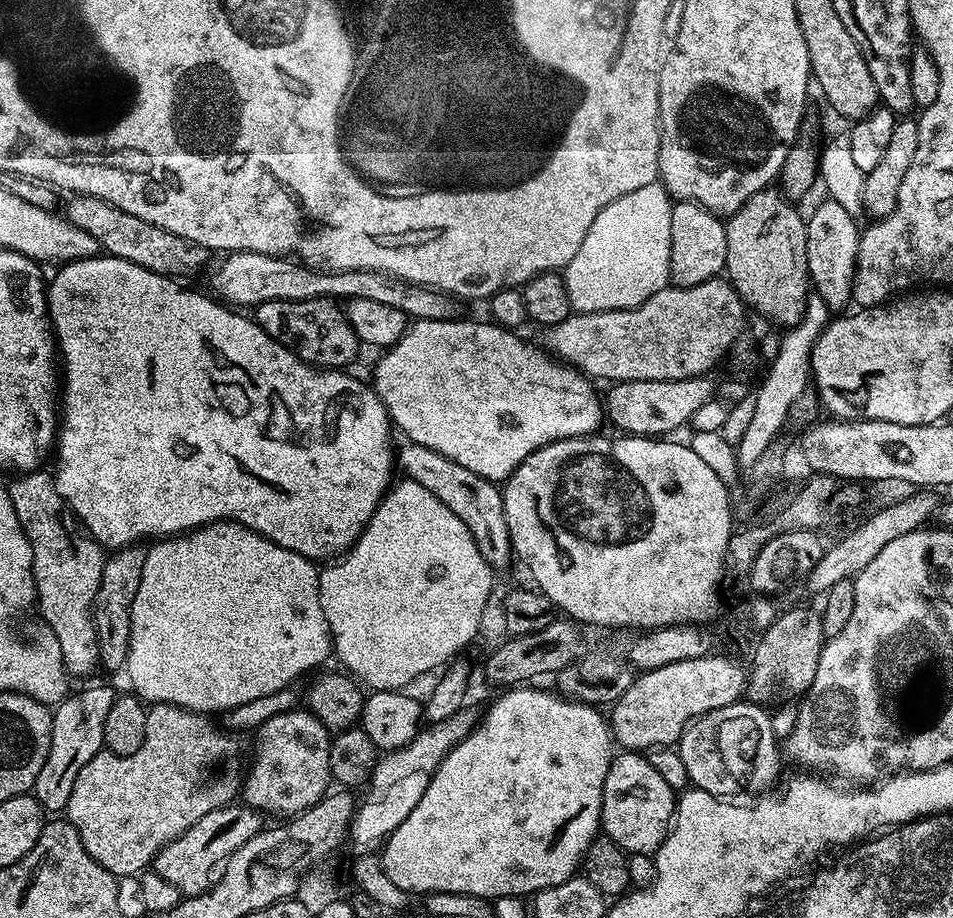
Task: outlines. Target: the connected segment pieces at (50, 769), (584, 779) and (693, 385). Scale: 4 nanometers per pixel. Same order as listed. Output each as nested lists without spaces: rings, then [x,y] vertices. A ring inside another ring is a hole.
[[[84,688],[81,692],[75,692],[55,705],[52,712],[50,750],[36,779],[36,801],[48,814],[60,814],[67,809],[70,790],[74,790],[74,781],[82,771],[82,766],[86,766],[86,762],[90,762],[90,758],[94,758],[104,748],[106,714],[110,714],[110,708],[117,698],[117,693],[108,688]]]
[[[512,686],[507,689],[505,696],[500,696],[488,712],[483,713],[482,719],[474,731],[458,746],[446,754],[442,766],[434,774],[430,786],[426,786],[426,794],[422,794],[422,802],[410,810],[406,822],[398,826],[388,837],[383,845],[382,863],[386,878],[394,882],[406,894],[420,892],[453,892],[454,894],[474,894],[495,898],[497,896],[523,896],[531,897],[537,892],[546,890],[550,886],[558,886],[577,875],[581,867],[586,850],[591,846],[601,831],[600,811],[602,810],[602,790],[606,782],[606,774],[610,770],[614,759],[614,737],[609,717],[604,716],[599,707],[591,704],[580,704],[577,700],[570,700],[567,696],[561,696],[559,691],[543,692],[536,686]]]
[[[707,375],[691,376],[685,380],[622,380],[611,385],[612,388],[603,397],[602,403],[606,413],[607,423],[620,428],[621,433],[629,436],[651,436],[664,438],[669,434],[676,434],[680,427],[691,421],[694,410],[701,410],[702,404],[713,399],[714,384],[708,381]]]

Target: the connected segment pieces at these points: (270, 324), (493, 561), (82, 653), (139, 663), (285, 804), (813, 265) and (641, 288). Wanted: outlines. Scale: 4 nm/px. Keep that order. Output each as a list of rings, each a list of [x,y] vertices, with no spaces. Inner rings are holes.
[[[310,298],[309,300],[302,300],[300,302],[294,302],[293,300],[262,302],[261,304],[257,304],[254,309],[254,319],[257,324],[262,326],[262,330],[266,330],[266,334],[270,334],[270,338],[274,338],[278,343],[286,345],[287,348],[291,348],[307,364],[315,364],[317,368],[347,369],[349,367],[347,364],[362,351],[360,339],[357,338],[350,326],[345,309],[334,300]]]
[[[404,442],[401,448],[399,445],[394,460],[407,479],[418,482],[418,486],[426,486],[426,490],[430,490],[434,498],[450,506],[450,510],[454,510],[454,514],[458,514],[458,518],[466,522],[476,539],[476,545],[493,569],[500,570],[507,566],[508,559],[513,559],[514,556],[512,535],[510,526],[506,524],[503,491],[493,481],[474,474],[474,470],[466,470],[466,466],[458,466],[458,462],[450,462],[450,458],[421,444]]]
[[[44,470],[17,475],[9,483],[8,493],[10,502],[14,502],[14,514],[18,514],[18,522],[32,547],[32,577],[36,583],[36,600],[38,608],[40,604],[45,622],[48,623],[47,631],[58,642],[58,650],[62,650],[60,663],[64,665],[64,671],[69,677],[88,676],[100,668],[100,647],[92,621],[92,607],[98,594],[98,586],[102,582],[105,549],[84,531],[76,515],[69,510],[68,503],[58,494],[55,479],[49,473],[47,476]]]
[[[221,520],[178,536],[160,538],[152,546],[152,549],[149,547],[145,551],[138,594],[134,594],[134,602],[130,609],[132,629],[126,673],[128,672],[128,680],[132,683],[131,691],[141,700],[152,704],[173,704],[188,712],[226,714],[230,709],[242,706],[242,702],[254,702],[254,698],[266,698],[266,694],[274,694],[289,687],[295,676],[302,675],[310,668],[319,669],[320,662],[333,655],[332,631],[320,601],[320,574],[317,565],[302,554],[278,546],[265,536],[259,536],[254,529],[247,528],[245,524],[237,524],[235,520]]]
[[[307,710],[283,712],[270,718],[255,736],[256,753],[242,785],[242,800],[247,807],[261,814],[273,812],[280,816],[276,818],[291,818],[299,816],[326,795],[332,780],[328,765],[332,736],[314,713]]]
[[[829,198],[817,206],[812,217],[807,217],[808,233],[806,234],[806,262],[808,279],[811,287],[820,295],[820,300],[828,308],[844,308],[853,303],[852,283],[856,277],[856,255],[860,245],[861,229],[856,228],[857,217],[851,216]]]
[[[647,184],[610,202],[590,222],[578,254],[562,275],[573,313],[626,310],[670,284],[670,214],[674,201],[663,184]]]

